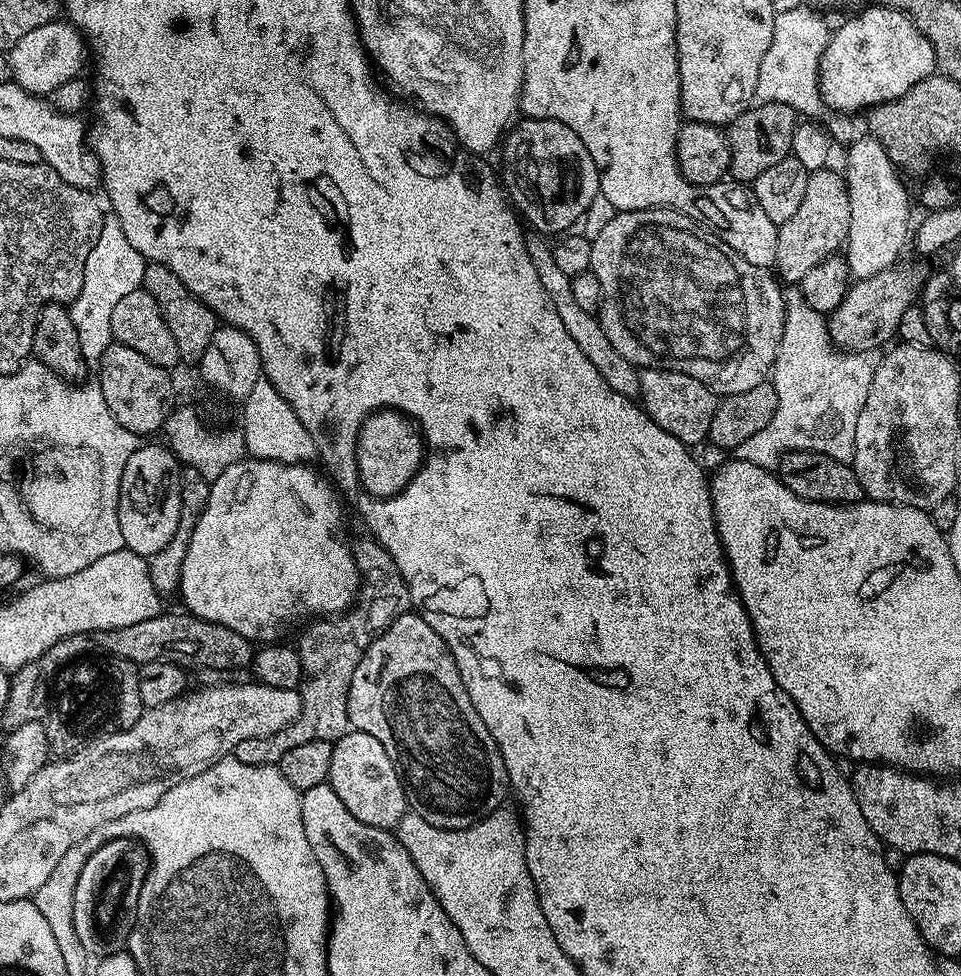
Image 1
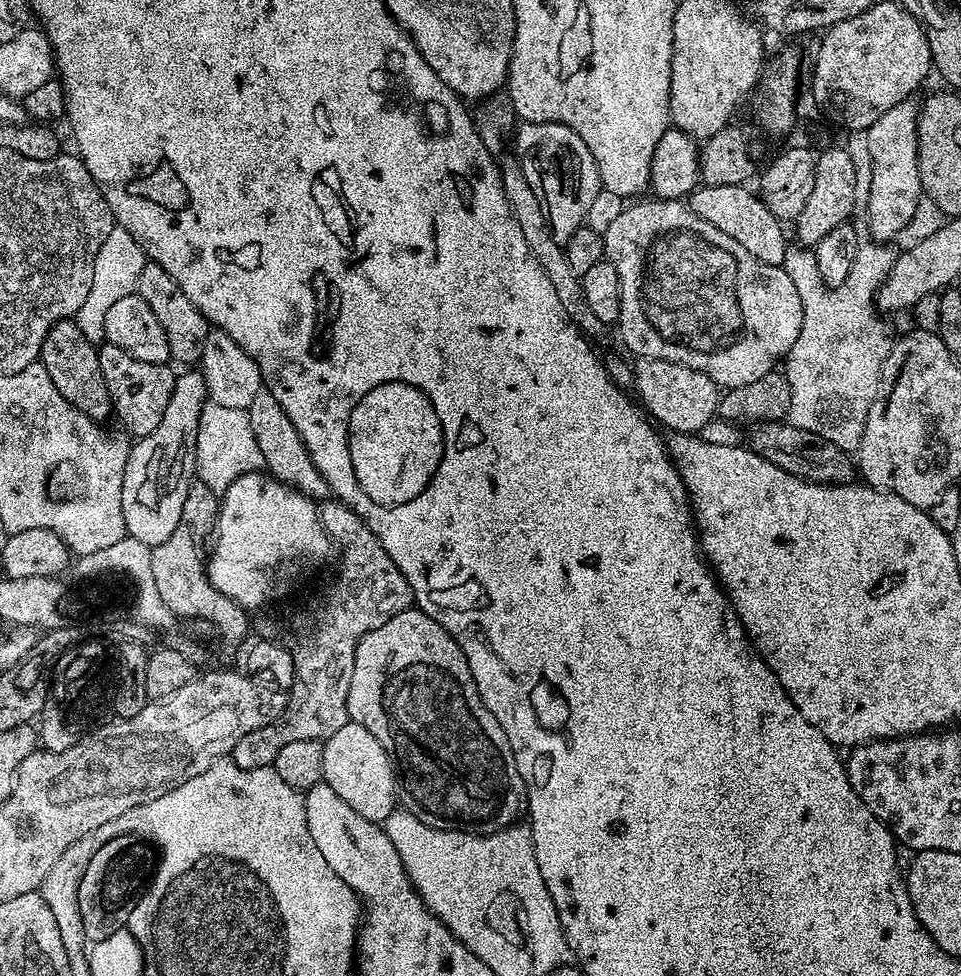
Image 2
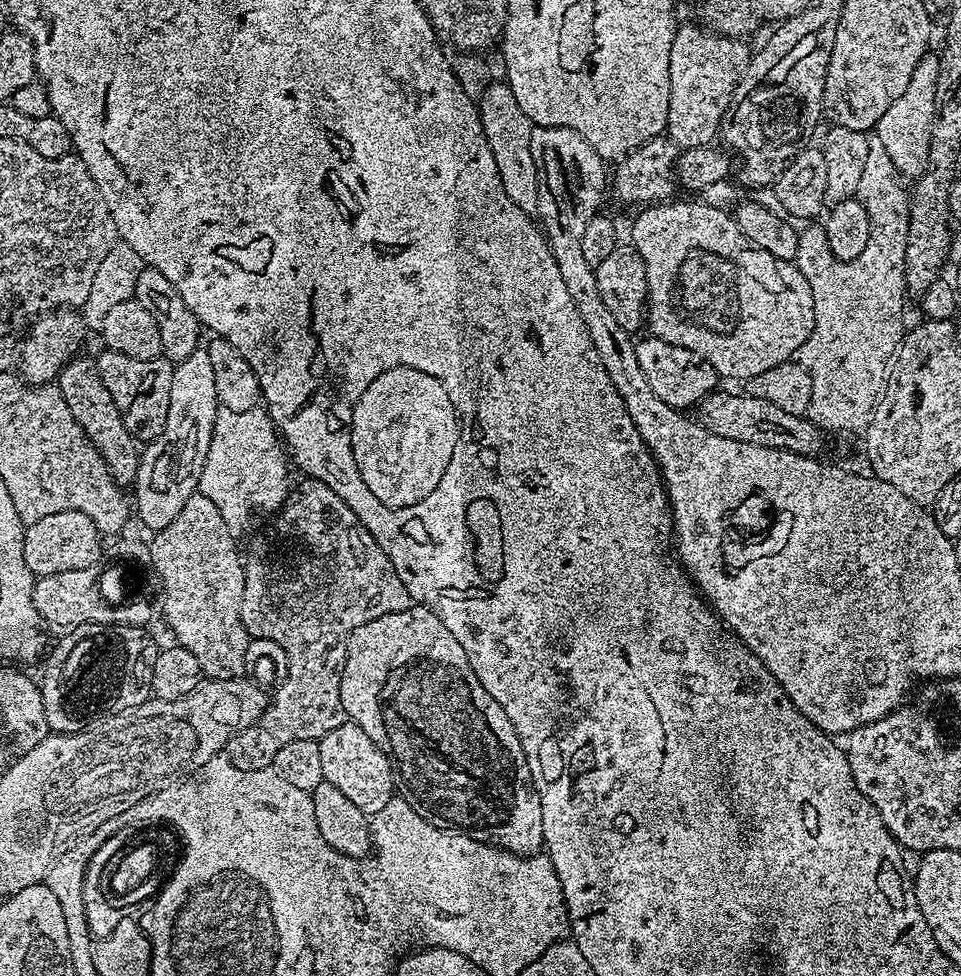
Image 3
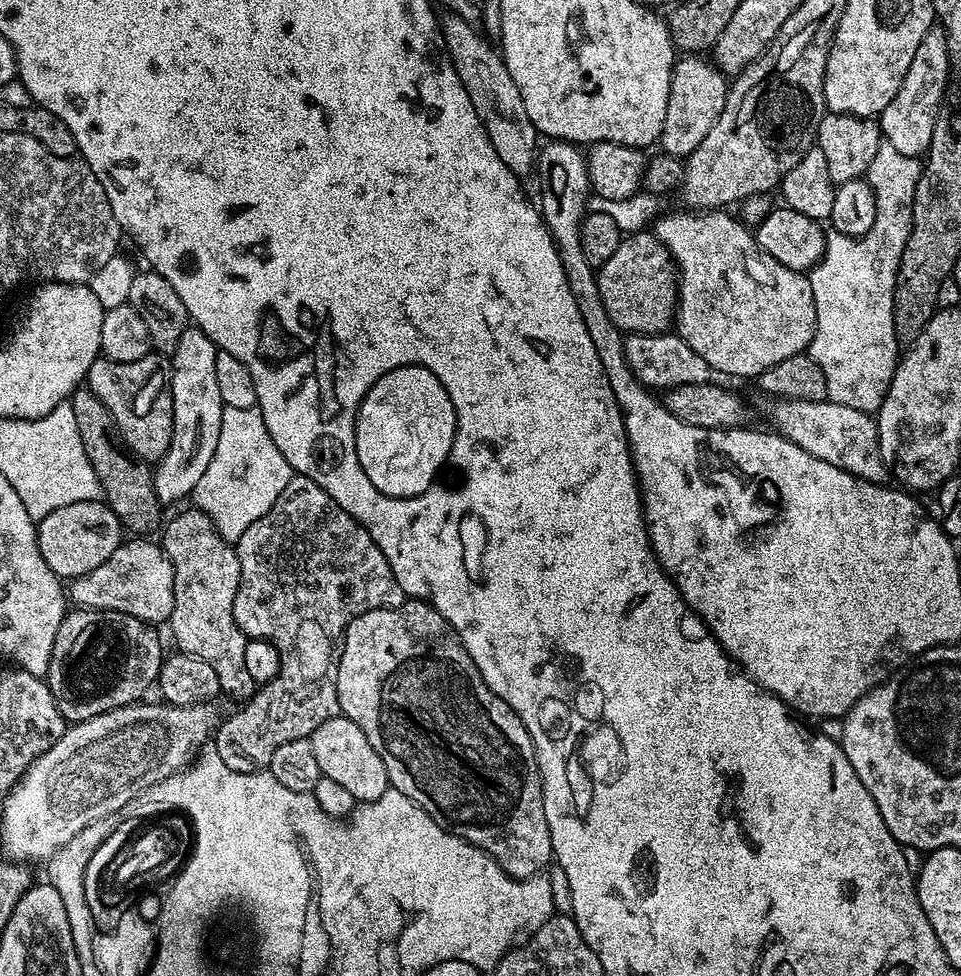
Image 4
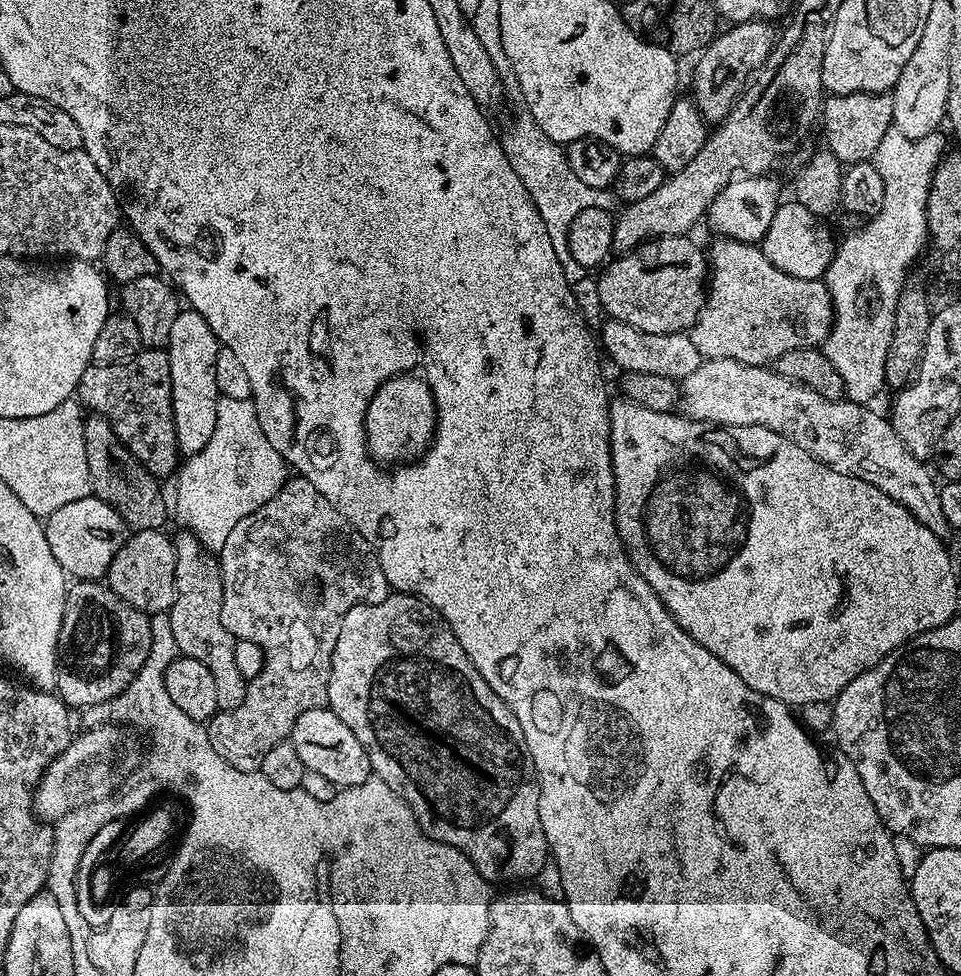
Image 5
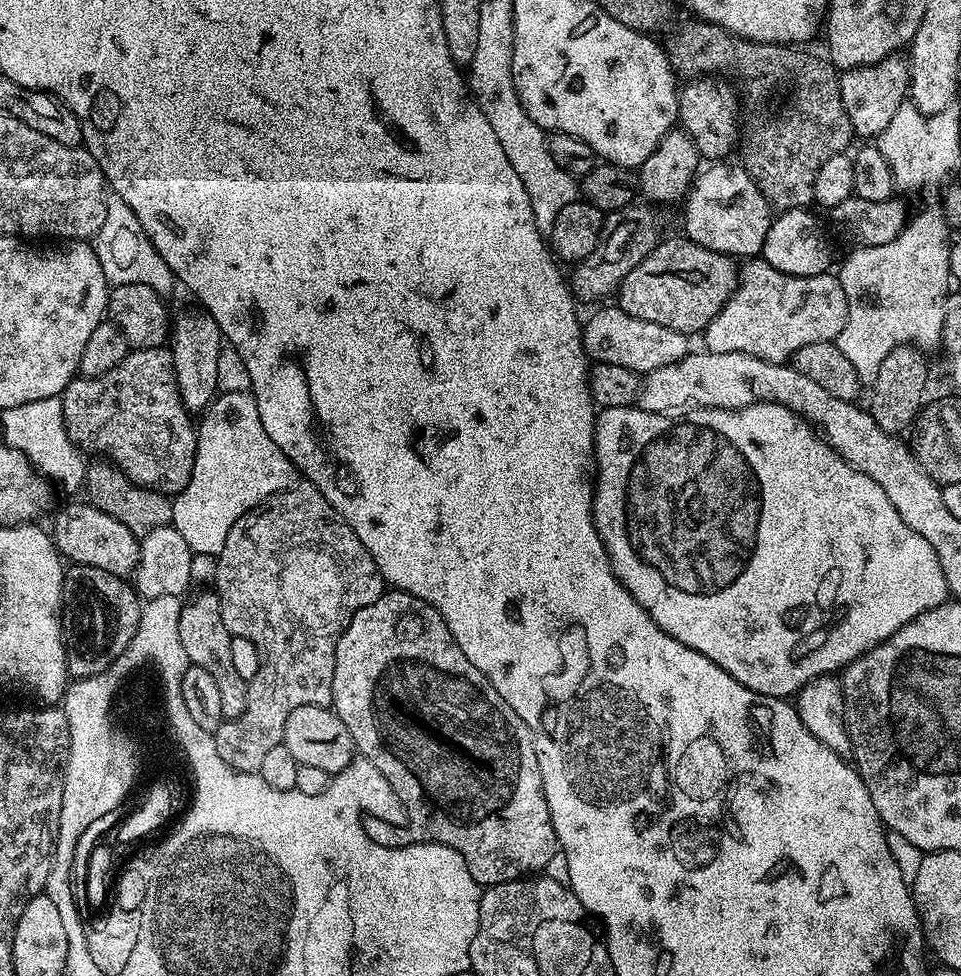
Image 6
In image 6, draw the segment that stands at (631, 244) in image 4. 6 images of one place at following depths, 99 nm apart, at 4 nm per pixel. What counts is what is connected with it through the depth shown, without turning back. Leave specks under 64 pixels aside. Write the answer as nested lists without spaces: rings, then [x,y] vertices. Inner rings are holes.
[[[682,234],[665,237],[623,279],[616,291],[616,302],[631,317],[694,336],[694,333],[697,335],[705,330],[718,311],[724,308],[737,288],[739,269],[733,257],[699,246]]]

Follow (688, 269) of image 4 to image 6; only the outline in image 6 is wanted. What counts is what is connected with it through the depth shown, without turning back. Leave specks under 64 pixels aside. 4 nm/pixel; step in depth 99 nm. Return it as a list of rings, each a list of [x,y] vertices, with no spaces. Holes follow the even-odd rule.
[[[762,258],[749,259],[745,264],[739,269],[737,288],[732,296],[702,332],[703,347],[707,351],[718,354],[741,352],[754,358],[782,364],[791,361],[793,354],[802,350],[802,346],[810,346],[810,342],[835,341],[842,326],[846,326],[848,303],[846,290],[842,290],[840,285],[839,275],[826,271],[813,276],[791,276],[774,270],[774,266],[770,266]]]

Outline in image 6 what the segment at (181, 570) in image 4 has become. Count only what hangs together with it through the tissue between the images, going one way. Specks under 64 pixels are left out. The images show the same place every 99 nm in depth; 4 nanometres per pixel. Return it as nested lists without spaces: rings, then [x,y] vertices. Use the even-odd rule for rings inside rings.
[[[215,591],[200,592],[193,600],[185,599],[184,608],[179,609],[178,635],[182,637],[182,647],[186,649],[186,658],[191,666],[202,666],[214,677],[218,686],[220,701],[222,702],[222,714],[225,720],[238,718],[242,710],[246,710],[246,698],[248,697],[248,681],[243,680],[236,673],[230,654],[230,642],[232,633],[226,630],[222,622],[222,606]]]

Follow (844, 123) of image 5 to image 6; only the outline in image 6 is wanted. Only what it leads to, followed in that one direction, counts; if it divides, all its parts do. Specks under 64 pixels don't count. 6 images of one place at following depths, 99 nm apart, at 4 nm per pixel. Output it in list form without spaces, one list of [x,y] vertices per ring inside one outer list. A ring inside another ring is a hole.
[[[897,54],[870,66],[843,69],[840,72],[840,93],[853,133],[857,137],[879,138],[882,130],[890,126],[890,118],[894,118],[894,114],[898,114],[898,110],[905,107],[909,99],[907,59]]]

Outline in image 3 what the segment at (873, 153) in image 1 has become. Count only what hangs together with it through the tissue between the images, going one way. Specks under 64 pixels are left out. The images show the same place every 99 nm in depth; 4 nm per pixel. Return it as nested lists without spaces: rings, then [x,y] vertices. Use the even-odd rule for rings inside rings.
[[[924,55],[922,62],[918,62],[917,69],[910,77],[906,90],[902,90],[902,98],[898,98],[894,102],[894,106],[890,106],[890,110],[886,110],[886,114],[882,114],[882,118],[874,129],[875,139],[880,140],[882,146],[886,146],[886,154],[890,154],[890,162],[894,162],[897,172],[905,177],[919,177],[928,163],[932,123],[936,117],[939,69],[939,55]]]

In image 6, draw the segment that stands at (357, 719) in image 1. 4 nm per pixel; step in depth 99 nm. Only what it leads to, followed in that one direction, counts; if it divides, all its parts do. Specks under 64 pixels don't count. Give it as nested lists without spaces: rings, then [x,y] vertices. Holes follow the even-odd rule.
[[[395,590],[385,591],[383,597],[370,606],[358,610],[354,618],[346,626],[342,638],[336,647],[336,673],[334,674],[334,686],[332,687],[331,707],[346,722],[346,730],[350,730],[350,738],[356,743],[357,753],[363,759],[374,762],[378,766],[382,778],[390,782],[394,794],[400,800],[404,808],[407,823],[413,824],[421,832],[425,841],[433,844],[445,844],[458,854],[466,862],[466,866],[472,872],[472,877],[480,881],[481,885],[505,884],[511,880],[519,880],[529,874],[539,873],[544,870],[550,858],[558,850],[554,826],[550,822],[550,810],[546,806],[544,787],[542,786],[542,774],[538,770],[538,754],[536,744],[532,740],[532,731],[502,702],[502,694],[488,686],[488,680],[478,670],[478,666],[470,663],[470,658],[458,650],[454,642],[454,634],[444,624],[442,614],[429,604],[423,604],[418,598],[409,595],[408,592]]]

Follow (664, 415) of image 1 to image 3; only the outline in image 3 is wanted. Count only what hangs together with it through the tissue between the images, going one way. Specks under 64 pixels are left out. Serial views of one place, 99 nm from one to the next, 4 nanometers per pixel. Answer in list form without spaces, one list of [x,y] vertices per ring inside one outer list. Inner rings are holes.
[[[648,334],[645,337],[645,340],[642,338],[636,340],[638,366],[642,366],[642,374],[646,374],[646,382],[650,386],[650,390],[654,390],[654,394],[658,398],[662,398],[662,402],[666,402],[666,406],[677,410],[692,410],[702,398],[717,391],[718,377],[714,366],[710,366],[710,362],[706,362],[706,358],[702,358],[682,346],[662,342],[662,338],[657,336]]]

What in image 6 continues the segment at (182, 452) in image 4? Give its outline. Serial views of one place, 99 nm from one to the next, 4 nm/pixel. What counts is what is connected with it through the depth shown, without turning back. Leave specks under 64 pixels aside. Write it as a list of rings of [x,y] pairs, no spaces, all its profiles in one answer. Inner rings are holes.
[[[203,310],[184,312],[175,317],[170,328],[170,347],[174,358],[176,381],[182,402],[192,414],[208,407],[217,395],[218,389],[218,354],[222,347],[222,337],[218,322]]]

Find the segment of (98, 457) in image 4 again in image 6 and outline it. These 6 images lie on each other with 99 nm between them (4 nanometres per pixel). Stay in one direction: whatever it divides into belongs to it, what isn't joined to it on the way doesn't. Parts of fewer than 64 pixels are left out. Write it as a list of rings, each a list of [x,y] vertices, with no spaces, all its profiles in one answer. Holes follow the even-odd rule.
[[[100,458],[97,464],[89,463],[84,473],[83,491],[88,492],[87,503],[92,504],[102,514],[110,514],[110,518],[118,518],[126,530],[133,532],[137,538],[150,534],[150,530],[167,528],[172,522],[172,500],[163,492],[156,492],[153,488],[144,488],[135,484],[115,464]]]

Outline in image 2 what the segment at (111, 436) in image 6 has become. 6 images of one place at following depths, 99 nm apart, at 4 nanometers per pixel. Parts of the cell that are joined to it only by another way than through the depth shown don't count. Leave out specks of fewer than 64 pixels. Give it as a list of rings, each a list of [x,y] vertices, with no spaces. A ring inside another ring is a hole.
[[[107,342],[99,345],[100,365],[102,378],[106,378],[106,386],[112,395],[112,407],[115,419],[124,423],[128,432],[133,432],[133,437],[148,436],[158,430],[158,422],[162,422],[162,414],[166,414],[166,406],[170,402],[170,394],[174,394],[177,373],[171,372],[168,364],[155,364],[154,362],[141,362]]]

